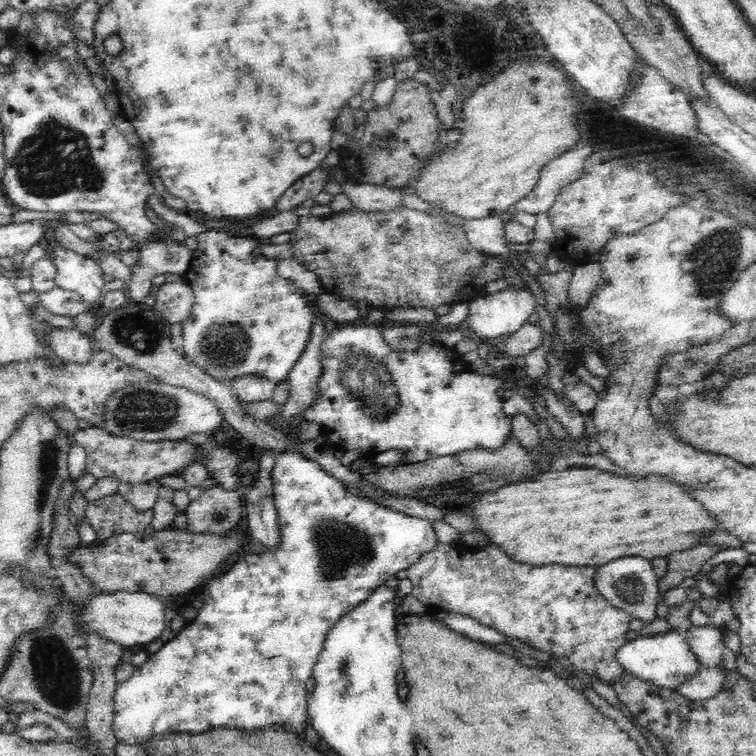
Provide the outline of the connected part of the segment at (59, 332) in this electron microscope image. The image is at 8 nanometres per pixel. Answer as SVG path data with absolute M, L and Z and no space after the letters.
M56 327L47 336L47 341L64 365L87 367L92 364L95 347L89 337L80 335L78 331Z

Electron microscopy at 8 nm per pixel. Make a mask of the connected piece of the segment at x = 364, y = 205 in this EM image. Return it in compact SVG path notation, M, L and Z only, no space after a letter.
M348 180L341 184L341 188L342 193L348 197L348 202L364 212L374 212L392 208L392 206L401 206L401 189L391 189L382 185L360 182L352 183Z

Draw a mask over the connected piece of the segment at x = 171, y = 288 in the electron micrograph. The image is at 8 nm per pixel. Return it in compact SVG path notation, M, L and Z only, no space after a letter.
M184 282L164 283L157 290L155 309L160 312L166 324L173 325L183 323L191 311L195 302L193 291Z

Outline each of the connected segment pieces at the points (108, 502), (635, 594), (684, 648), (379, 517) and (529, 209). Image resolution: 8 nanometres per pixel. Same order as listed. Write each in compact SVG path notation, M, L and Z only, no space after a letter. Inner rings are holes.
M116 491L114 494L86 501L86 522L96 533L97 546L103 547L117 536L134 535L136 542L142 541L146 528L152 522L154 511L137 511Z
M623 556L603 566L596 567L592 574L596 591L614 608L627 612L632 619L642 620L650 624L656 616L656 592L658 592L659 577L652 571L647 558L641 556Z
M659 632L647 637L636 637L626 640L616 648L614 661L620 665L622 672L652 685L674 689L680 682L697 671L696 659L688 650L687 637L678 632Z
M284 453L274 457L272 468L268 470L269 486L272 487L272 504L278 512L278 530L280 530L280 542L274 548L266 548L260 554L248 550L237 554L234 562L226 568L226 572L220 572L212 580L208 580L200 596L204 600L202 608L198 610L196 618L187 622L178 634L162 644L162 647L149 654L148 660L141 666L135 667L132 678L121 684L115 692L114 708L115 717L113 729L117 740L123 740L128 744L138 744L142 738L154 734L170 735L171 733L185 733L196 735L212 728L238 728L244 732L252 732L265 729L266 727L280 726L286 732L292 732L298 740L306 738L308 728L307 704L309 693L306 691L306 680L312 677L312 666L323 648L324 640L331 628L339 622L343 616L350 614L360 602L364 602L379 586L384 585L386 580L394 577L394 574L407 570L428 549L437 543L431 520L411 517L388 508L382 508L374 504L372 500L366 500L362 496L356 496L340 480L330 476L316 463L306 460L296 453Z
M588 147L570 148L540 168L536 184L512 208L524 214L544 214L554 204L560 189L582 173L583 162L591 154Z

